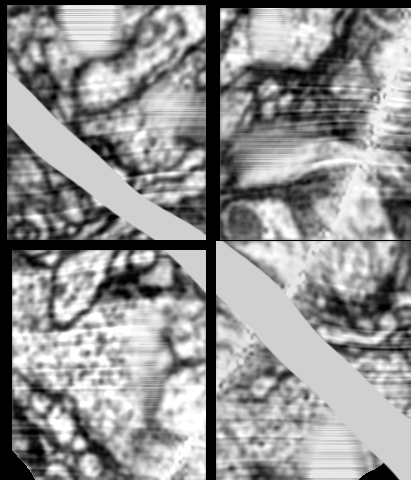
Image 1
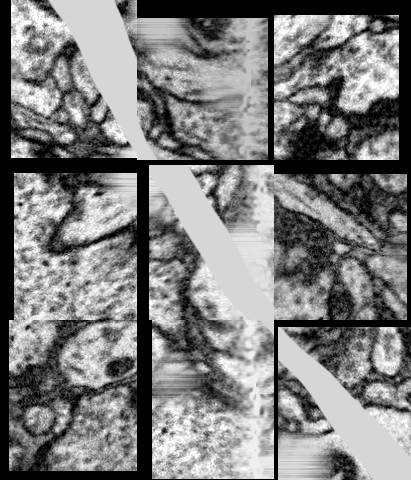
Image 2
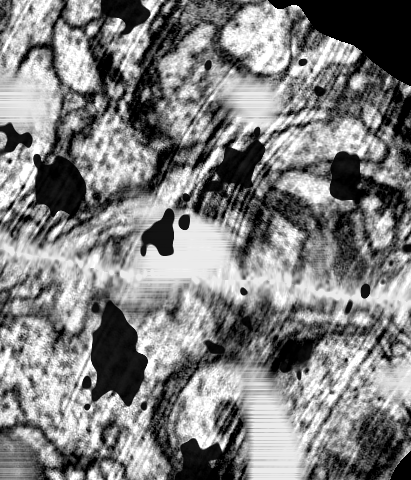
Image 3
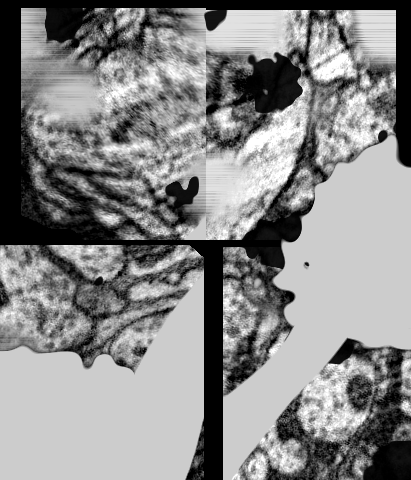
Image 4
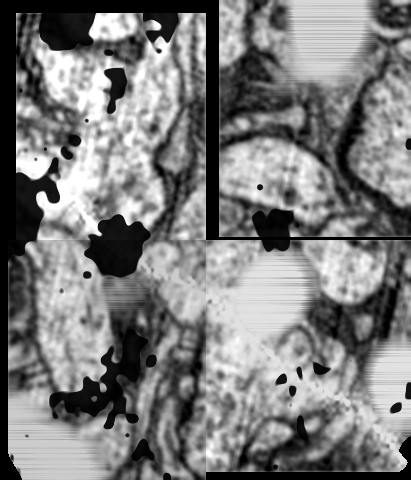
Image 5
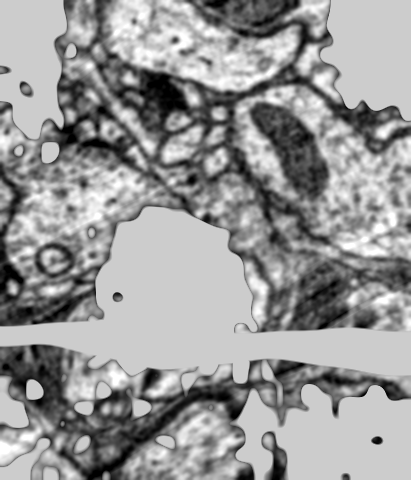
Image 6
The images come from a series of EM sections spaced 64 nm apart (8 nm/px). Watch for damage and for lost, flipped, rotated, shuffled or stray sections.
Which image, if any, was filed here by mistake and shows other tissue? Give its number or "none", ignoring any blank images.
none

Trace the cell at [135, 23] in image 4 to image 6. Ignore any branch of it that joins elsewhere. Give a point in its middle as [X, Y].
[181, 147]

